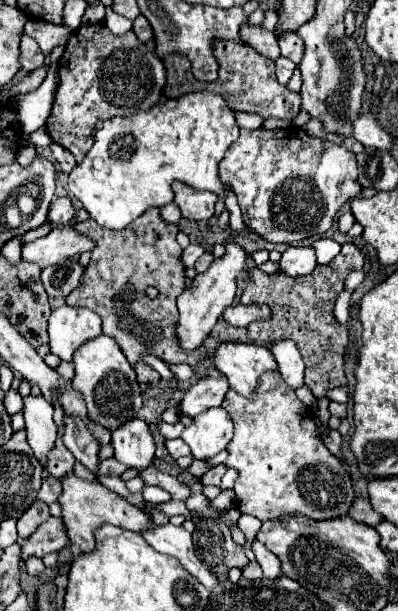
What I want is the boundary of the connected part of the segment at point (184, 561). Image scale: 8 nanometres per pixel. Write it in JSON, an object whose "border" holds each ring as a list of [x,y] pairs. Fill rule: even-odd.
{"border":[[[152,524],[152,530],[148,530],[148,534],[142,534],[146,538],[146,542],[168,556],[174,556],[180,560],[180,564],[198,580],[202,582],[208,590],[212,590],[218,584],[218,578],[214,574],[210,574],[208,568],[204,568],[204,564],[196,558],[194,554],[194,544],[192,544],[192,534],[186,532],[182,526],[174,526],[174,524]]]}

